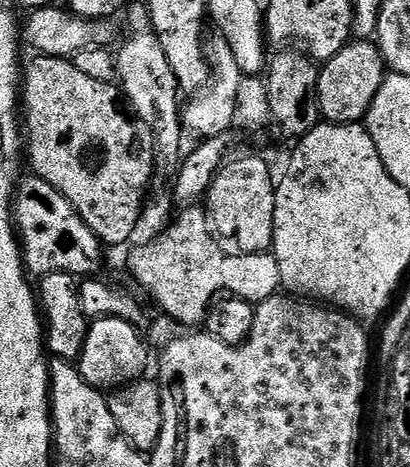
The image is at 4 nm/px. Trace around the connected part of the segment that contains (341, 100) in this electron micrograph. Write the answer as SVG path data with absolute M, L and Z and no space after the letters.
M358 38L348 43L328 61L323 63L318 75L318 106L321 117L331 124L357 124L365 121L366 112L372 106L376 94L380 94L380 86L388 75L388 65L385 56L379 50L377 43L366 38Z

